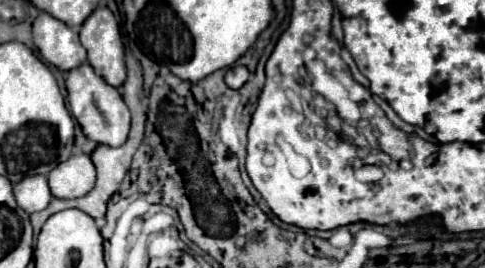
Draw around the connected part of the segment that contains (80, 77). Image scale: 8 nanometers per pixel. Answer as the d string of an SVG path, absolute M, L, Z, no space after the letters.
M83 63L81 67L75 67L73 71L69 71L65 87L67 87L71 115L79 121L85 137L93 139L99 145L109 145L109 147L119 147L127 141L129 123L131 123L129 109L123 101L123 97L119 95L119 91L115 87L107 85L99 75L95 75L95 71L93 71L93 67L89 67L89 63Z

